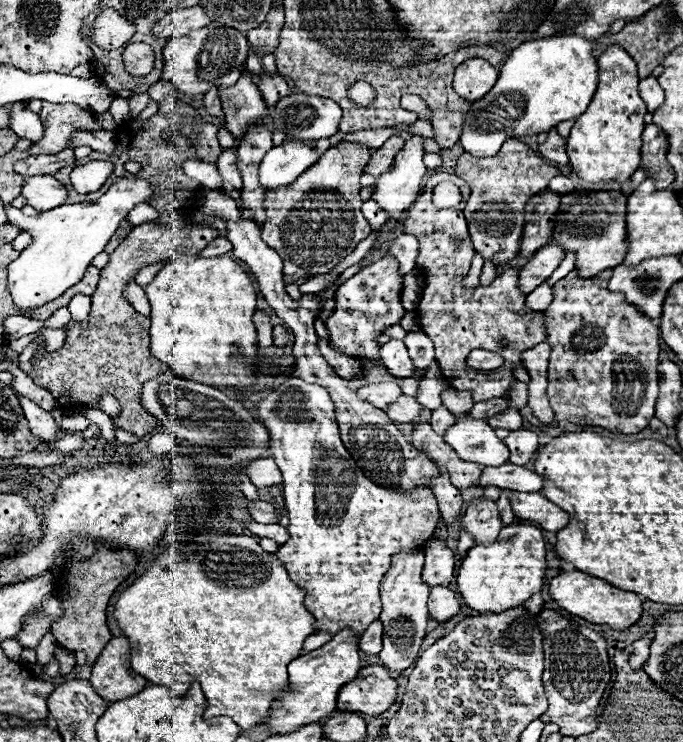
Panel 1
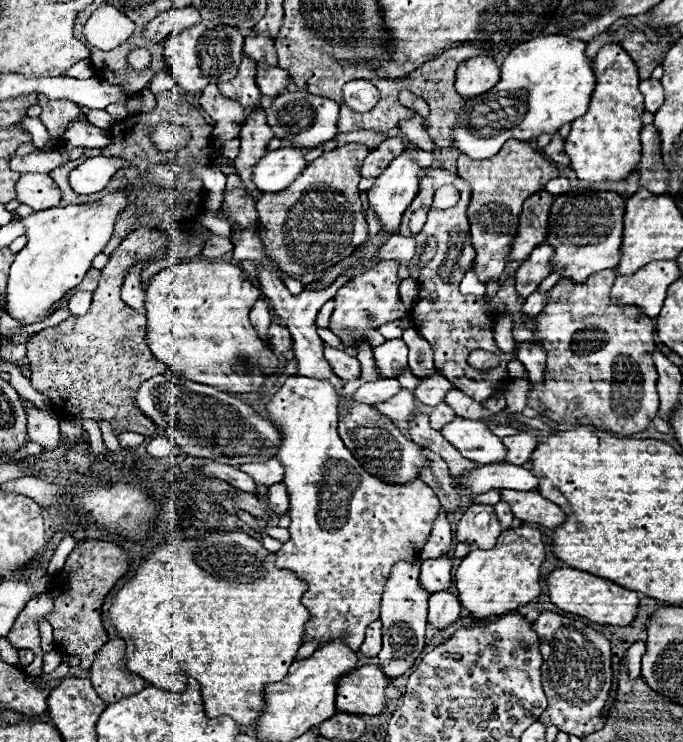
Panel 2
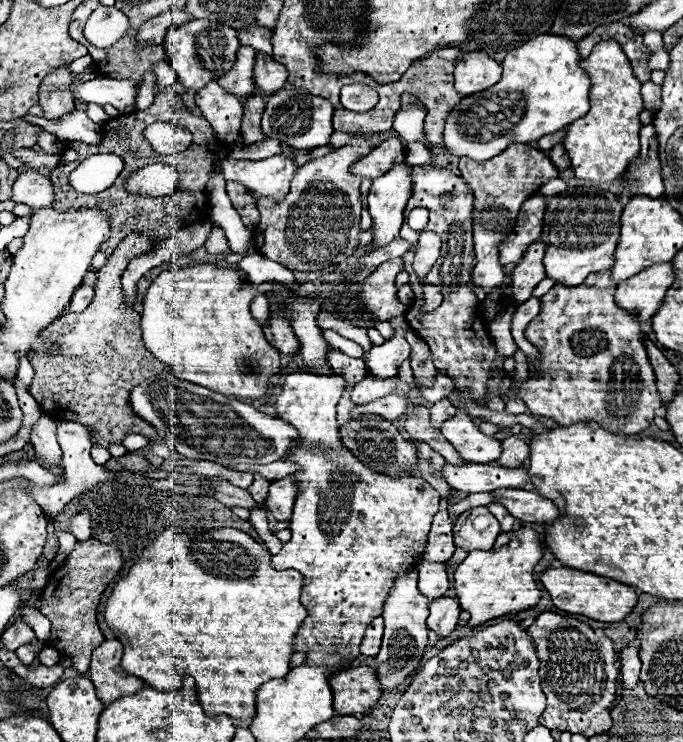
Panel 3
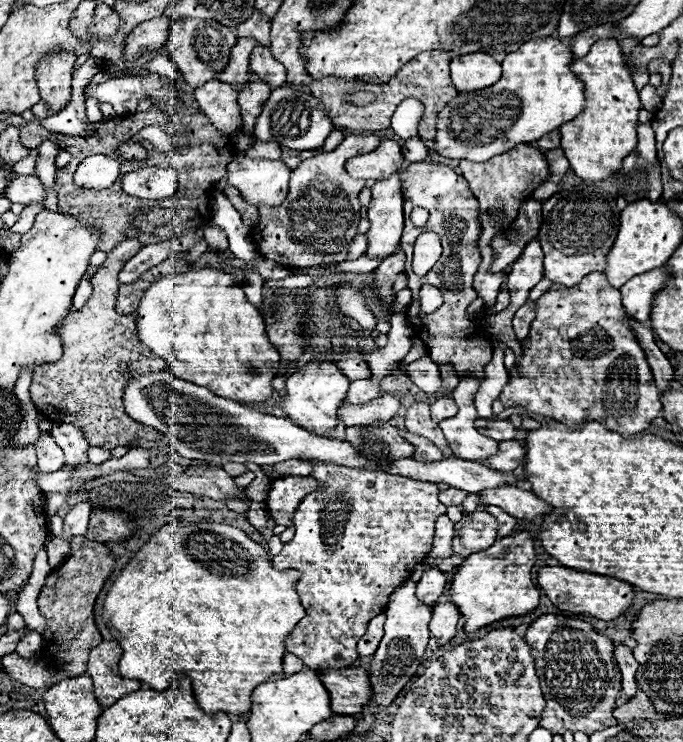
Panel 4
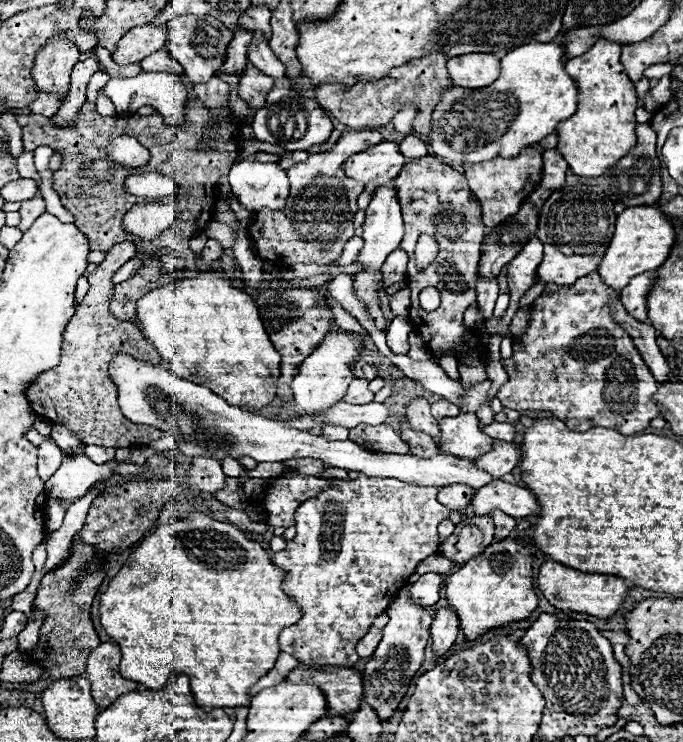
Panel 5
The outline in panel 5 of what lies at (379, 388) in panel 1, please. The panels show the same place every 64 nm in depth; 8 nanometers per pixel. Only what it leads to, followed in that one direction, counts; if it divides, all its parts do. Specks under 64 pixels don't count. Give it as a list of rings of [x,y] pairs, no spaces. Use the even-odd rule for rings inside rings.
[[[354,378],[342,400],[348,402],[348,404],[368,404],[368,402],[374,400],[374,392],[368,388],[368,380]]]

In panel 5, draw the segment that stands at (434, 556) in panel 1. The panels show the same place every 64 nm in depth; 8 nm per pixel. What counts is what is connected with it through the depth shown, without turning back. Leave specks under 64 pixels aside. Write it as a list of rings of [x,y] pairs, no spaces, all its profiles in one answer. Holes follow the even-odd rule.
[[[428,572],[418,578],[418,582],[410,584],[412,600],[420,606],[434,606],[440,600],[440,586],[442,586],[442,574]]]

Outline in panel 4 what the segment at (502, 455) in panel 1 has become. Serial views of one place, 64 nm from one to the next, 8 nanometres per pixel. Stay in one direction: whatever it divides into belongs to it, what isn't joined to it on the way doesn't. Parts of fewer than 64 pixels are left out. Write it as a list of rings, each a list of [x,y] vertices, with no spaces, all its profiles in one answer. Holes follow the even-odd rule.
[[[460,380],[456,390],[452,392],[452,398],[458,400],[458,414],[439,423],[454,454],[462,460],[472,462],[484,462],[486,458],[498,452],[498,442],[480,434],[478,428],[474,426],[478,414],[472,400],[478,388],[480,388],[478,380]]]

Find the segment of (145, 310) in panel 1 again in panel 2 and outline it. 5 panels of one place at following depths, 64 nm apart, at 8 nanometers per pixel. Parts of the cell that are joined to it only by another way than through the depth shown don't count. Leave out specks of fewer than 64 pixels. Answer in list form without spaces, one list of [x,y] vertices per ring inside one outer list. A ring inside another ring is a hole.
[[[148,262],[132,266],[130,272],[126,274],[124,284],[122,284],[122,300],[128,306],[142,306],[142,310],[144,310],[144,290],[140,288],[140,272],[146,266],[148,266]]]

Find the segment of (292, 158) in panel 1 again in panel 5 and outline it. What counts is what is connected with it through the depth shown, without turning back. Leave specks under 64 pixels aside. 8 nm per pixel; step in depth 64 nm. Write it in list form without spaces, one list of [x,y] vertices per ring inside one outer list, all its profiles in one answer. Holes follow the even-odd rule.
[[[242,160],[228,174],[234,196],[248,210],[282,210],[290,192],[286,170],[278,162]]]

